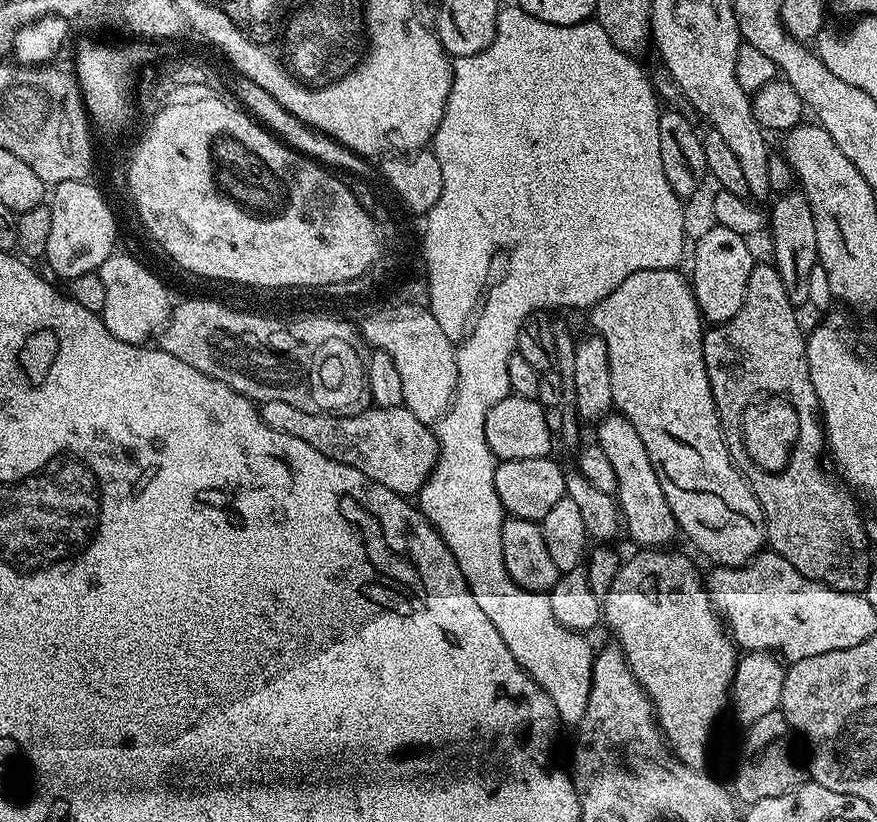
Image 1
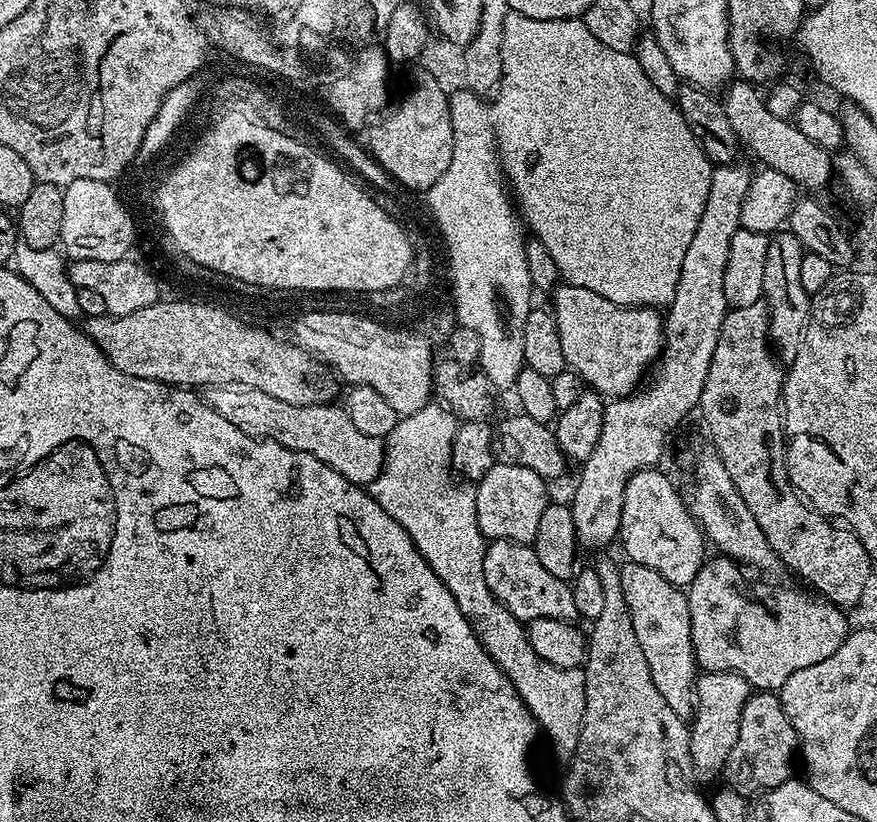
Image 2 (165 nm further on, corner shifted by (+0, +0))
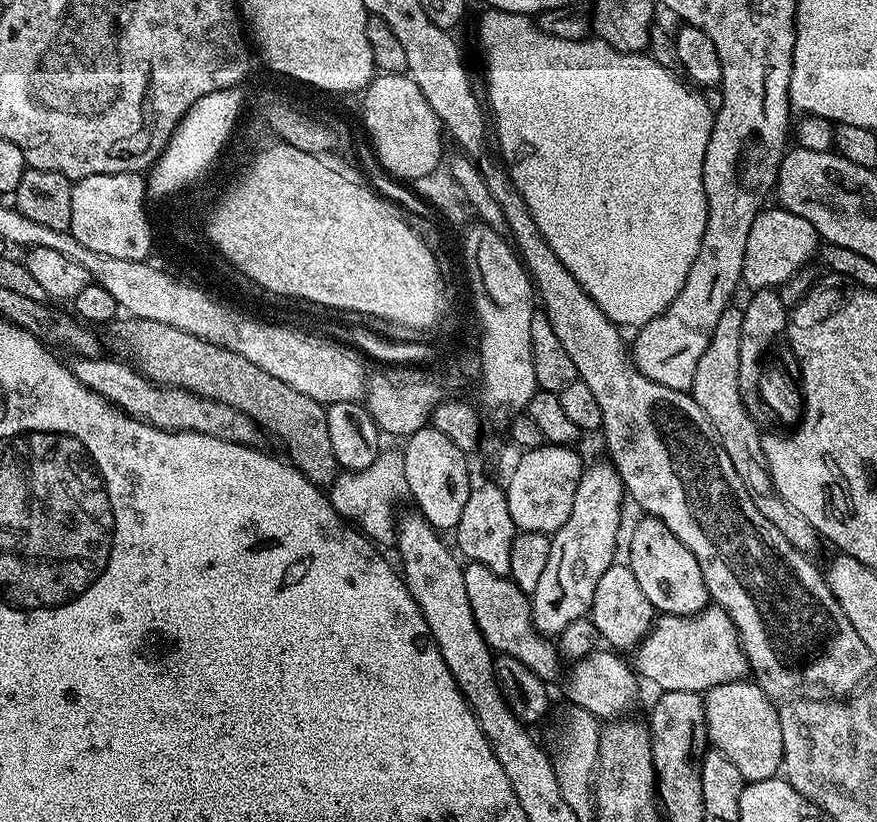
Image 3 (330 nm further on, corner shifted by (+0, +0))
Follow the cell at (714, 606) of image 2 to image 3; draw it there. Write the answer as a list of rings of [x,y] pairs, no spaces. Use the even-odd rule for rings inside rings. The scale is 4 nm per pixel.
[[[715,606],[706,607],[701,612],[694,613],[693,616],[657,615],[652,629],[640,641],[634,655],[636,655],[635,671],[643,679],[645,676],[650,683],[657,684],[660,692],[686,690],[687,692],[707,694],[714,686],[722,686],[726,682],[745,679],[750,672],[748,659],[740,645],[740,635],[736,633],[736,628],[730,622],[728,615]]]

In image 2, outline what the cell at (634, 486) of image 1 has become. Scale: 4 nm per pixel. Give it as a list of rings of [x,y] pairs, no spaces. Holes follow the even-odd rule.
[[[653,466],[636,472],[626,482],[622,498],[622,522],[618,544],[624,547],[629,561],[650,566],[666,582],[684,590],[694,582],[694,574],[704,565],[706,559],[706,537],[700,531],[684,502],[683,495]]]

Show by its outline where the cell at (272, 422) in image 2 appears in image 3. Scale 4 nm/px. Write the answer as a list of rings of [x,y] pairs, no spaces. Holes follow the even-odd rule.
[[[81,356],[71,361],[72,373],[79,378],[93,392],[99,392],[109,404],[119,408],[128,416],[152,424],[155,428],[161,428],[167,432],[197,432],[198,434],[210,434],[214,438],[229,440],[235,444],[259,445],[262,437],[261,429],[246,414],[234,410],[234,406],[226,406],[217,400],[207,400],[197,396],[195,392],[187,392],[185,388],[169,388],[163,384],[153,384],[151,380],[136,371],[131,364],[120,358],[114,360],[100,360],[91,356]]]

